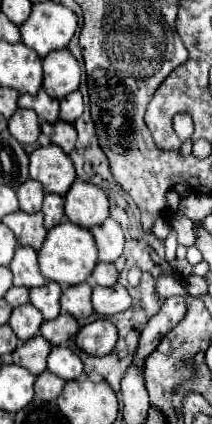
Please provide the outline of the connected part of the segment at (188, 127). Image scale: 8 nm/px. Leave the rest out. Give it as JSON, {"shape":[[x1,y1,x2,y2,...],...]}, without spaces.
{"shape":[[178,113,173,118,173,128,182,143,191,139,194,132,194,124,186,113]]}

